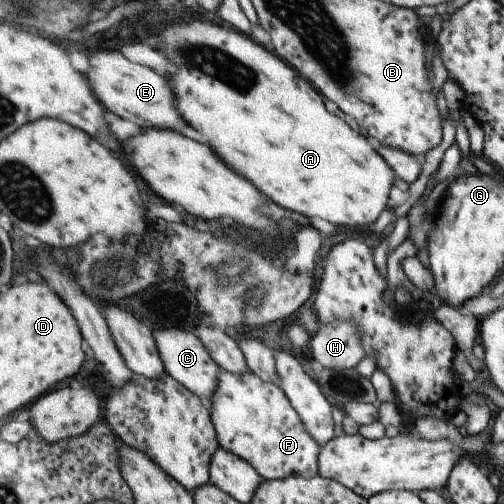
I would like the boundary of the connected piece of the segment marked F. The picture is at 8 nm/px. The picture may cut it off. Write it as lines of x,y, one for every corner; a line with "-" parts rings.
222,369
218,390
212,396
209,405
221,446
254,465
264,480
288,478
293,474
309,478
317,474
317,460
321,451
318,441
307,432
302,416
295,410
294,404
291,404
287,393
276,382
263,380
262,376
250,369
237,374

